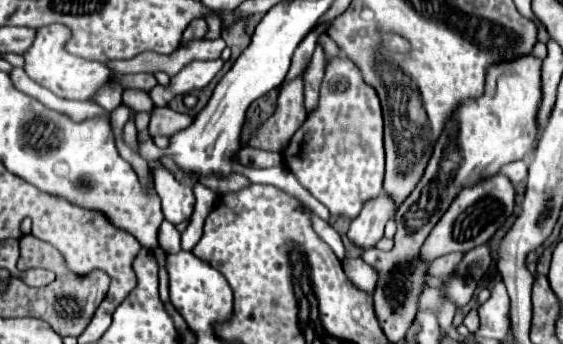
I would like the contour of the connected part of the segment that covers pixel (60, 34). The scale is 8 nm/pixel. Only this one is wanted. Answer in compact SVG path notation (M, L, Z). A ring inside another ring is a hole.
M53 23L47 27L39 27L33 45L23 53L25 57L25 73L37 81L41 87L53 91L63 99L91 99L103 85L111 81L113 71L101 61L89 61L77 57L65 49L71 39L71 31L65 25Z

